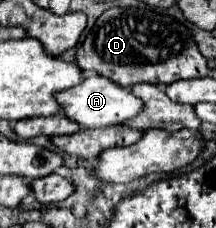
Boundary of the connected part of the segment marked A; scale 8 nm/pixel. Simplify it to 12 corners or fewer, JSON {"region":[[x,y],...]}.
{"region":[[101,74],[55,96],[81,128],[127,122],[145,106]]}

